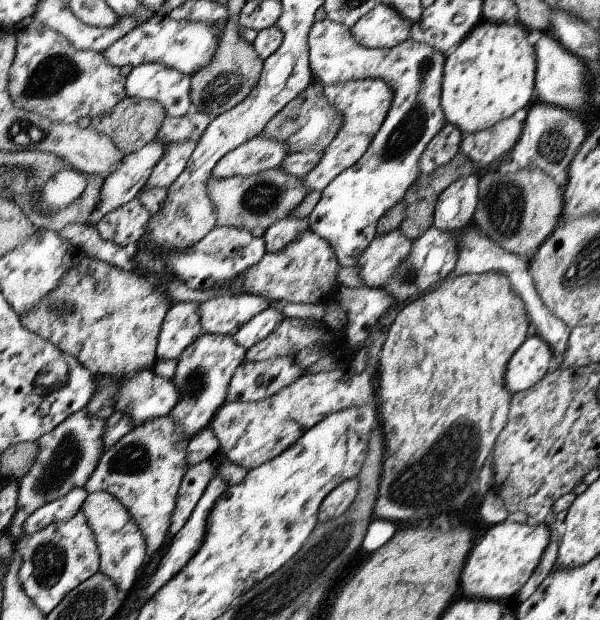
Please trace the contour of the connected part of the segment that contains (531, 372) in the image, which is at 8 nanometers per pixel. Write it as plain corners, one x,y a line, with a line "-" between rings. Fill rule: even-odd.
528,337
509,358
504,386
513,394
533,387
549,372
553,356
550,345
542,337

